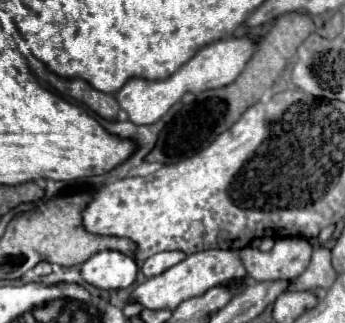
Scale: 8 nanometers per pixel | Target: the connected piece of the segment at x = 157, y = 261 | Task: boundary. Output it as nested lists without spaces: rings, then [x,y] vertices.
[[[158,252],[154,256],[150,256],[144,264],[142,264],[142,272],[146,278],[152,278],[160,272],[164,272],[166,268],[182,262],[186,258],[184,252]]]

